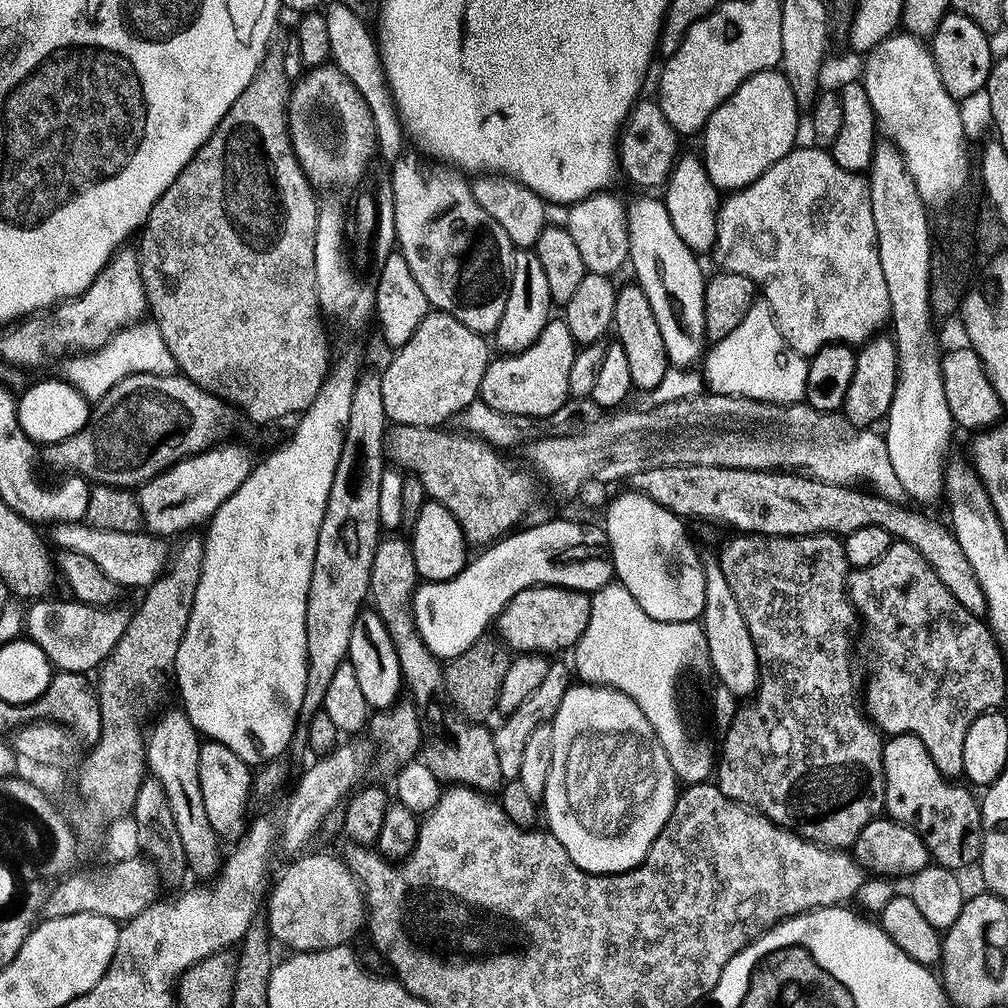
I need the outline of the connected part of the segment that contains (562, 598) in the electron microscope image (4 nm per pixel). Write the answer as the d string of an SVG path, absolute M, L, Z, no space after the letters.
M557 587L528 588L515 594L500 612L498 636L516 654L560 654L563 648L571 649L582 638L590 622L591 610L589 593Z

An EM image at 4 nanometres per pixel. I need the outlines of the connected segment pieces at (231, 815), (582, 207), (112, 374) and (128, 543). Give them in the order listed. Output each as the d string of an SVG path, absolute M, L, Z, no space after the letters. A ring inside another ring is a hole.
M216 740L201 743L198 776L200 776L203 805L206 806L207 817L213 830L220 838L236 842L246 832L244 815L248 812L248 799L253 799L252 790L253 769L234 750L222 746Z
M605 190L594 196L587 196L569 207L569 222L566 225L570 238L582 253L582 262L588 272L611 277L620 267L629 263L628 258L628 210L625 201L611 196Z
M141 322L124 328L118 335L112 336L106 346L102 346L96 352L73 354L63 361L63 379L73 384L83 394L84 399L95 402L102 399L110 389L122 378L134 374L162 374L173 375L177 371L174 358L162 338L159 328L152 322Z
M64 523L53 527L51 539L65 551L85 554L93 559L102 572L120 587L147 589L163 575L168 563L167 544L161 537L149 532L102 531L87 523ZM128 587L128 588L127 588Z

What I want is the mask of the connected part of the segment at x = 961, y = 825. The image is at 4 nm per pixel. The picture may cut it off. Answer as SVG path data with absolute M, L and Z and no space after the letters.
M918 737L885 739L884 781L884 812L899 824L915 828L922 842L926 842L929 857L939 867L961 870L979 861L984 837L980 800L972 797L971 787L950 782L949 777L942 775Z

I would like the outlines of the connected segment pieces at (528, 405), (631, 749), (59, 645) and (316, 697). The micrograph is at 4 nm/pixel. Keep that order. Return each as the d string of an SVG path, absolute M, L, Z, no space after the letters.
M563 318L549 319L540 337L529 348L521 352L501 355L499 357L501 360L493 359L489 363L486 374L482 378L479 399L483 400L486 406L506 414L533 417L552 415L569 399L570 368L574 366L577 351L576 339L570 334L567 322Z
M580 682L577 685L577 688L576 685L569 687L568 693L562 698L555 716L550 721L554 758L550 761L550 774L546 774L546 790L542 801L542 812L546 820L548 816L546 828L547 831L554 834L554 838L558 838L558 842L562 842L562 846L566 846L566 854L570 854L572 861L582 870L601 874L629 872L630 869L636 868L644 861L654 838L658 838L662 826L666 826L672 808L676 804L678 781L670 766L670 758L666 754L666 750L662 750L662 742L658 742L650 722L646 722L646 714L642 714L642 710L638 710L638 706L629 696L622 694L617 688L606 688L587 682Z
M40 598L26 612L26 636L46 654L46 658L61 672L83 672L99 669L118 646L118 638L126 634L129 613L120 606L109 610L104 606L81 604L78 600Z
M361 377L351 398L350 419L323 512L323 524L319 527L310 590L307 591L308 668L306 691L298 718L304 724L312 723L314 714L323 711L326 691L338 666L347 659L353 624L370 592L369 576L382 532L379 522L380 482L386 469L387 434L388 419L382 400L381 377Z

